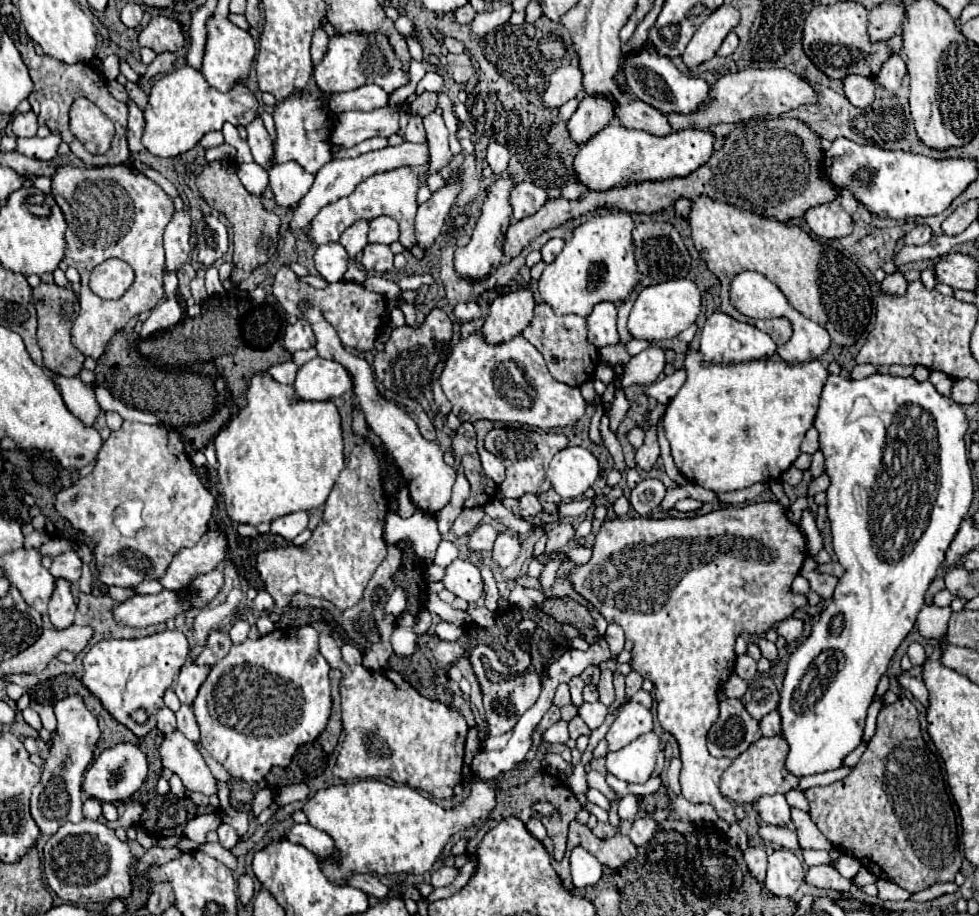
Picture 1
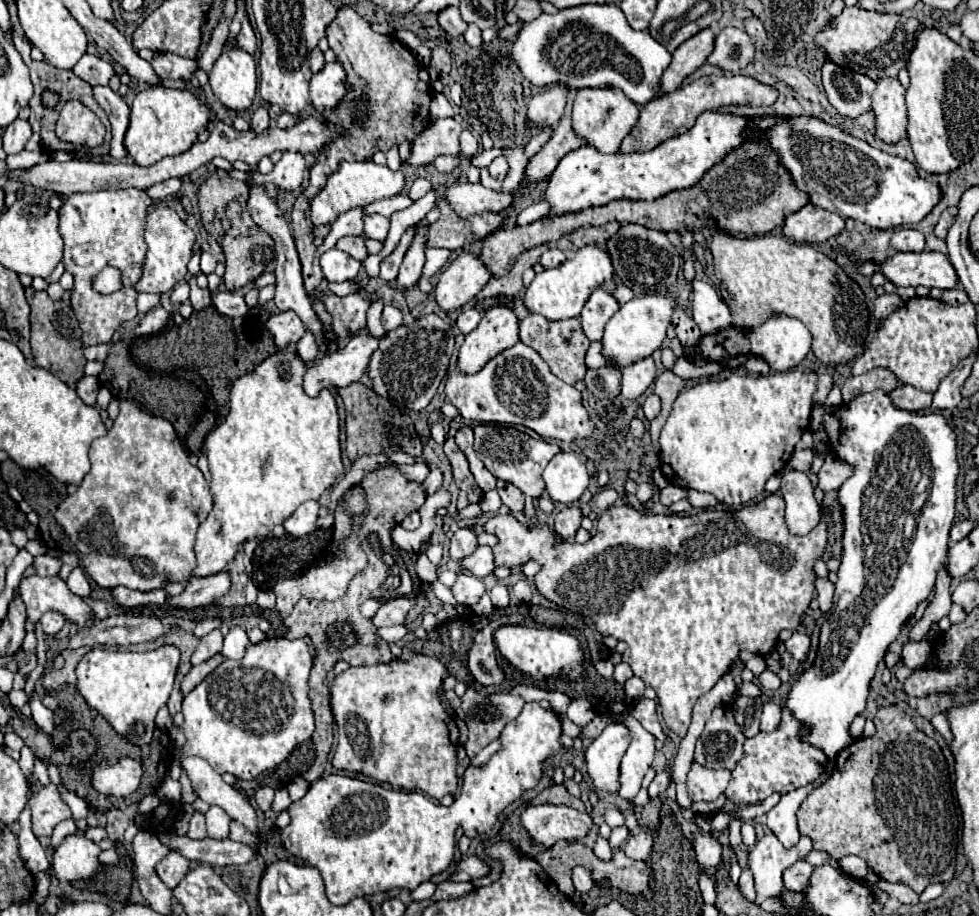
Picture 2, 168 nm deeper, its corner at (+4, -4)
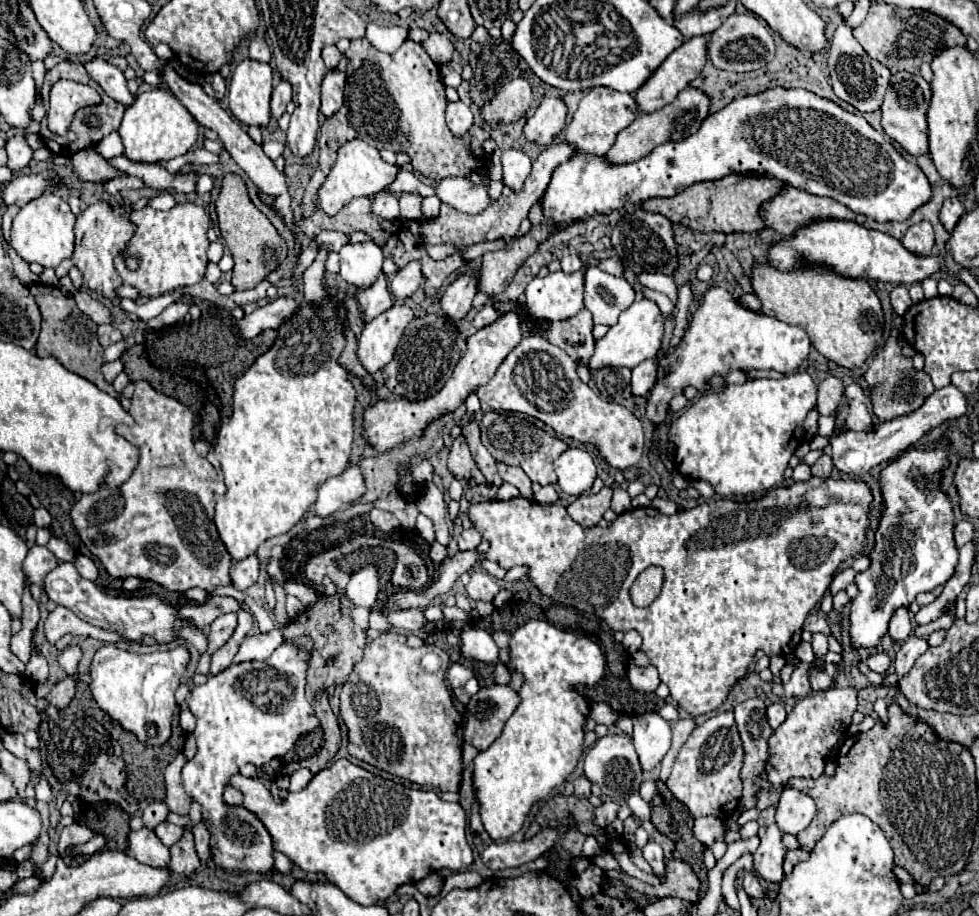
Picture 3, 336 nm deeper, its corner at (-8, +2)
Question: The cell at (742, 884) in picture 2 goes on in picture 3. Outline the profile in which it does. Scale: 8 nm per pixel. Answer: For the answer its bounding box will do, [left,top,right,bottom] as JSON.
[742,872,764,900]

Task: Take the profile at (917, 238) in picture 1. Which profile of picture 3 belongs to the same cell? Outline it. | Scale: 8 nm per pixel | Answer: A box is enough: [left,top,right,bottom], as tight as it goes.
[902,222,934,256]

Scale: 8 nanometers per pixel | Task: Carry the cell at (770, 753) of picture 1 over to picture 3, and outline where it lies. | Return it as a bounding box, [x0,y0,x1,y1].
[768,690,856,788]

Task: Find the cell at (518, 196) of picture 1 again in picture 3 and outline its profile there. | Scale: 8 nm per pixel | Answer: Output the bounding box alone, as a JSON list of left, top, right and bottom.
[434,178,490,214]

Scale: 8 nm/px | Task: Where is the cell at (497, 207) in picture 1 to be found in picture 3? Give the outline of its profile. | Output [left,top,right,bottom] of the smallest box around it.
[440,270,478,320]

